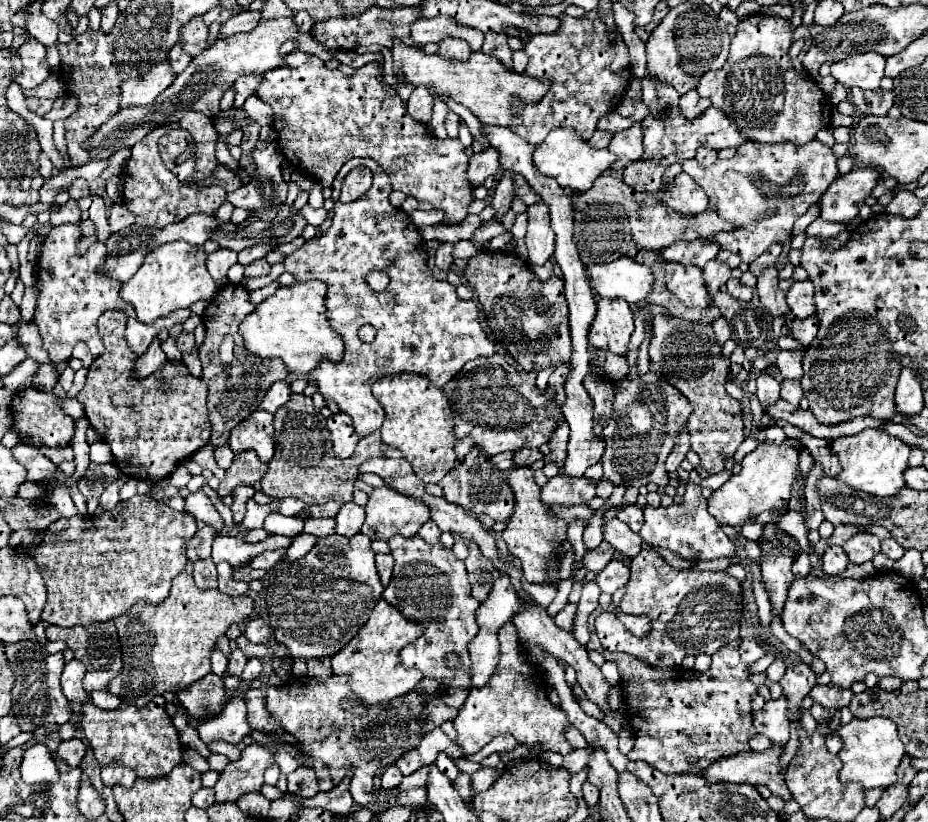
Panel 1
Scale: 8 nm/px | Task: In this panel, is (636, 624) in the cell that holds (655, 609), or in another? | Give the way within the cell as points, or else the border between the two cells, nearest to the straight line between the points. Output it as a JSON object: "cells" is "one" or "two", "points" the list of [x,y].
{"cells":"two","points":[[618,618],[631,634],[639,637],[650,634],[652,628],[650,617],[621,612]]}

